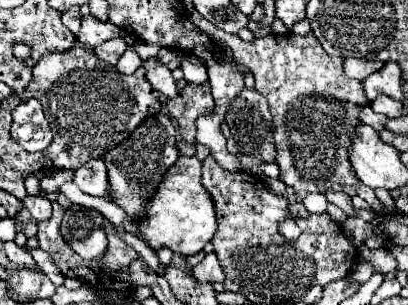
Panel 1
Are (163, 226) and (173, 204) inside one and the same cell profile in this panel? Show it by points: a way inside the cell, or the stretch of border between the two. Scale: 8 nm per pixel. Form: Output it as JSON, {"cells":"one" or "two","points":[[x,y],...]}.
{"cells":"one","points":[[170,215]]}

